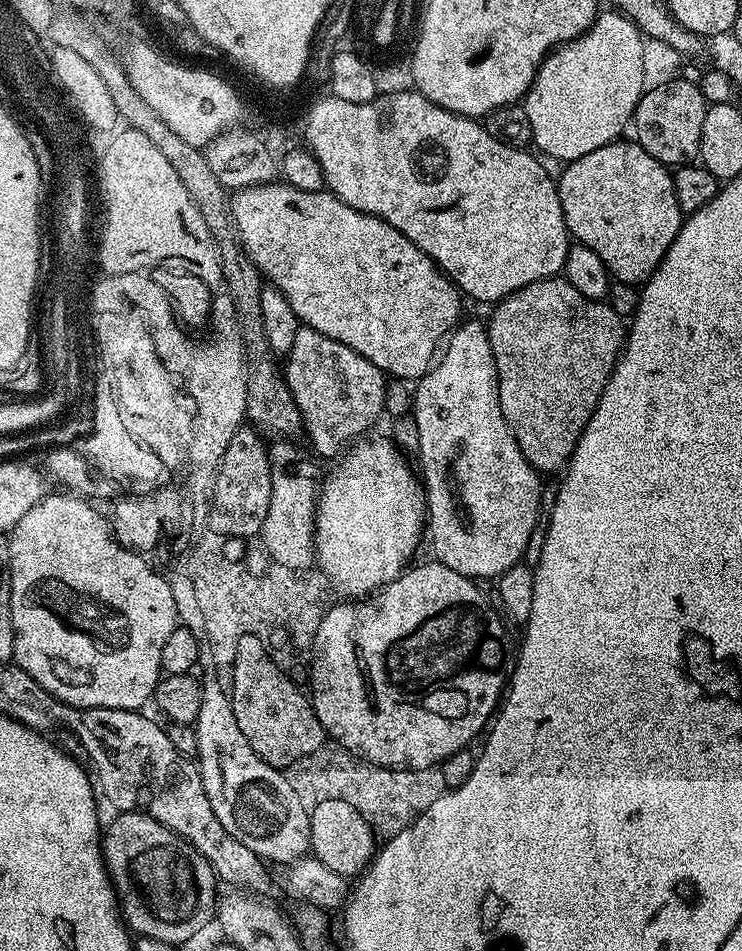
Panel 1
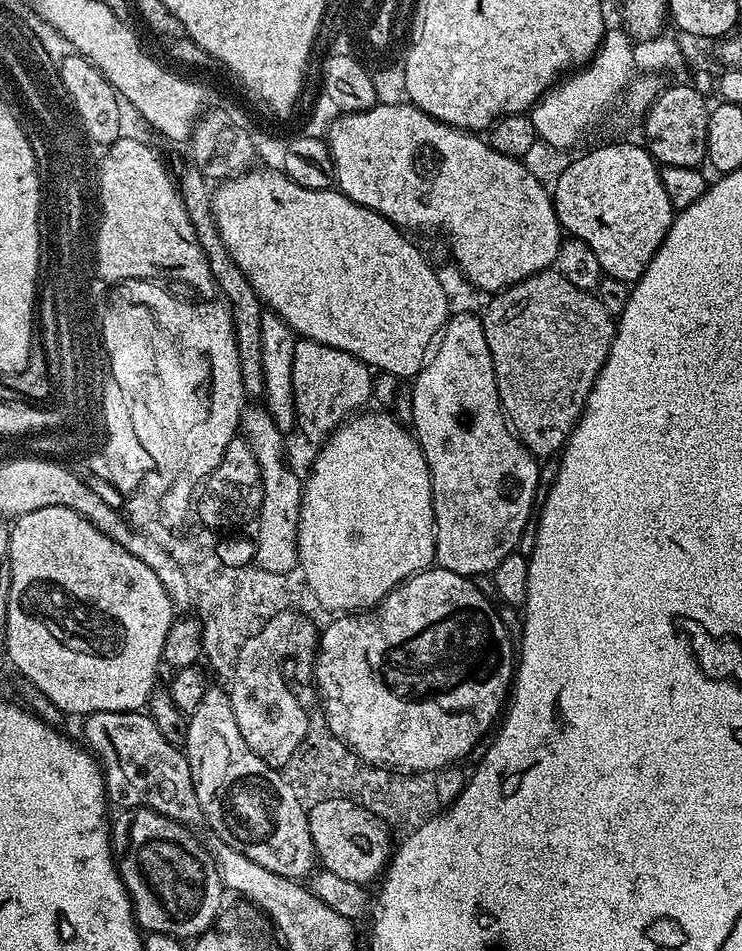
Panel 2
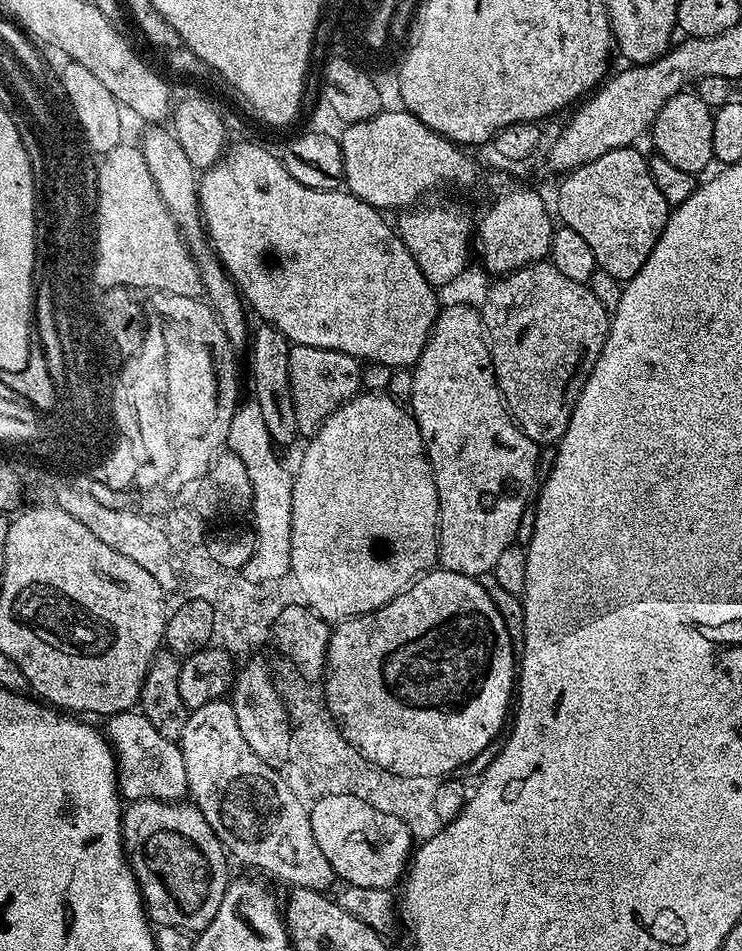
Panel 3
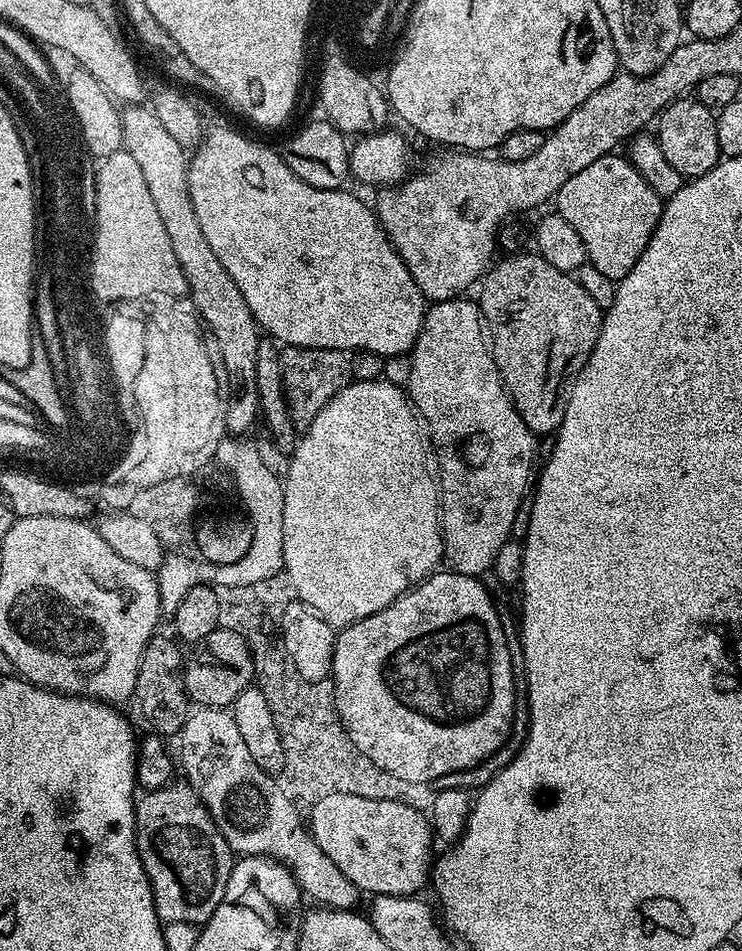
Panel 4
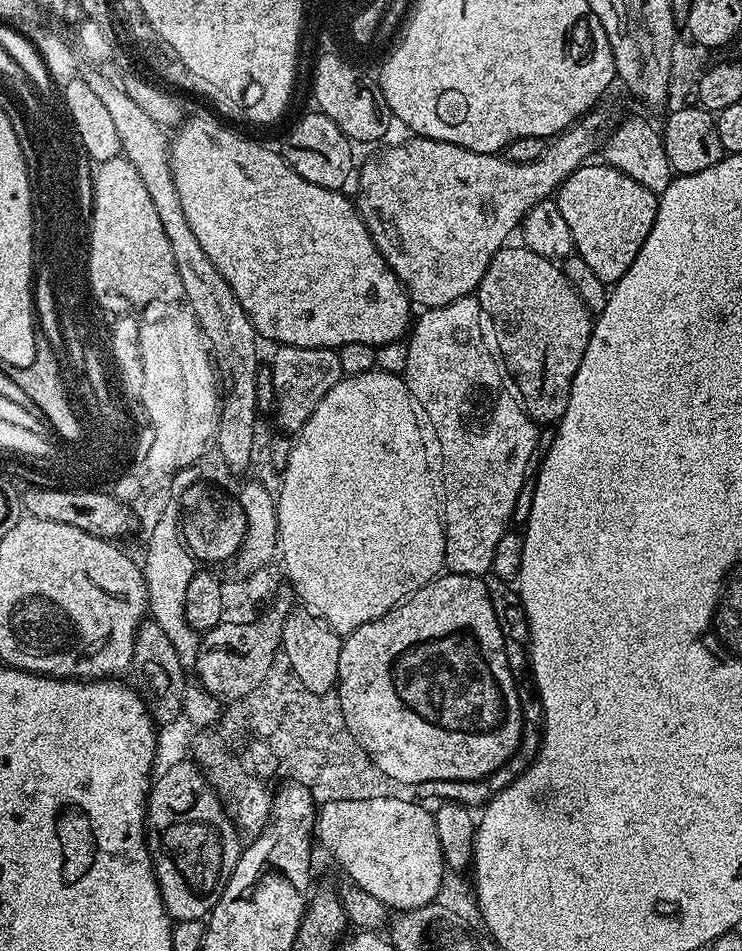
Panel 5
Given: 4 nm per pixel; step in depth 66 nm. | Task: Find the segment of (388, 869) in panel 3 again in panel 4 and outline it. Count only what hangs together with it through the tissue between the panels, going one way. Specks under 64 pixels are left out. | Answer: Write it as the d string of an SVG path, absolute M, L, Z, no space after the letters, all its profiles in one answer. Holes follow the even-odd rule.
M331 794L311 805L312 824L310 833L318 846L325 852L342 874L360 889L361 893L381 896L416 896L423 884L430 880L430 865L434 860L432 840L434 833L429 817L425 813L402 801L375 800L355 794Z

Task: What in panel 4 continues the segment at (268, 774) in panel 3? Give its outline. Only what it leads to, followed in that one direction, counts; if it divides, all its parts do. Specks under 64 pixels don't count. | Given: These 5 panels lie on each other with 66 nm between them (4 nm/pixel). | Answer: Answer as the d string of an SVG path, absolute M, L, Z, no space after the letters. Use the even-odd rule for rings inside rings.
M195 709L184 724L179 740L178 762L186 774L185 781L195 789L233 853L270 856L286 865L301 891L319 905L340 911L351 911L358 906L362 899L360 889L326 857L305 823L303 826L297 803L284 794L278 780L254 762L229 711Z

